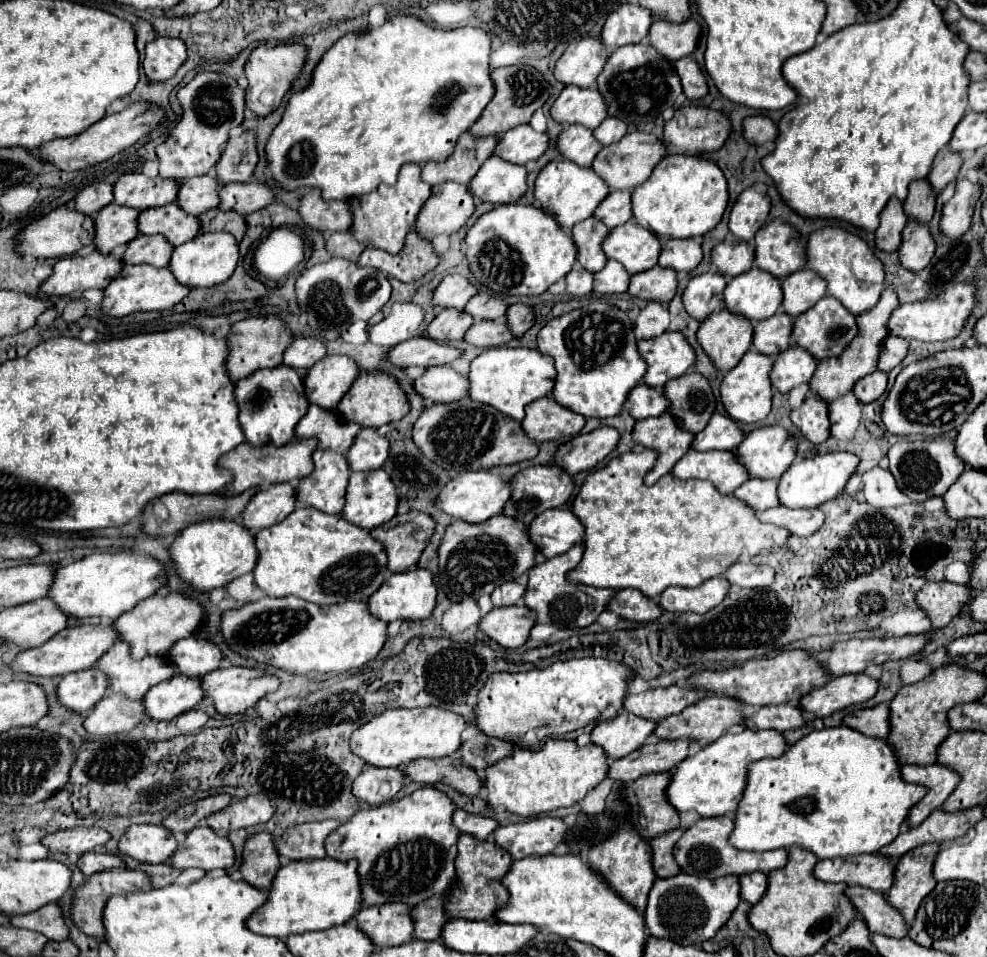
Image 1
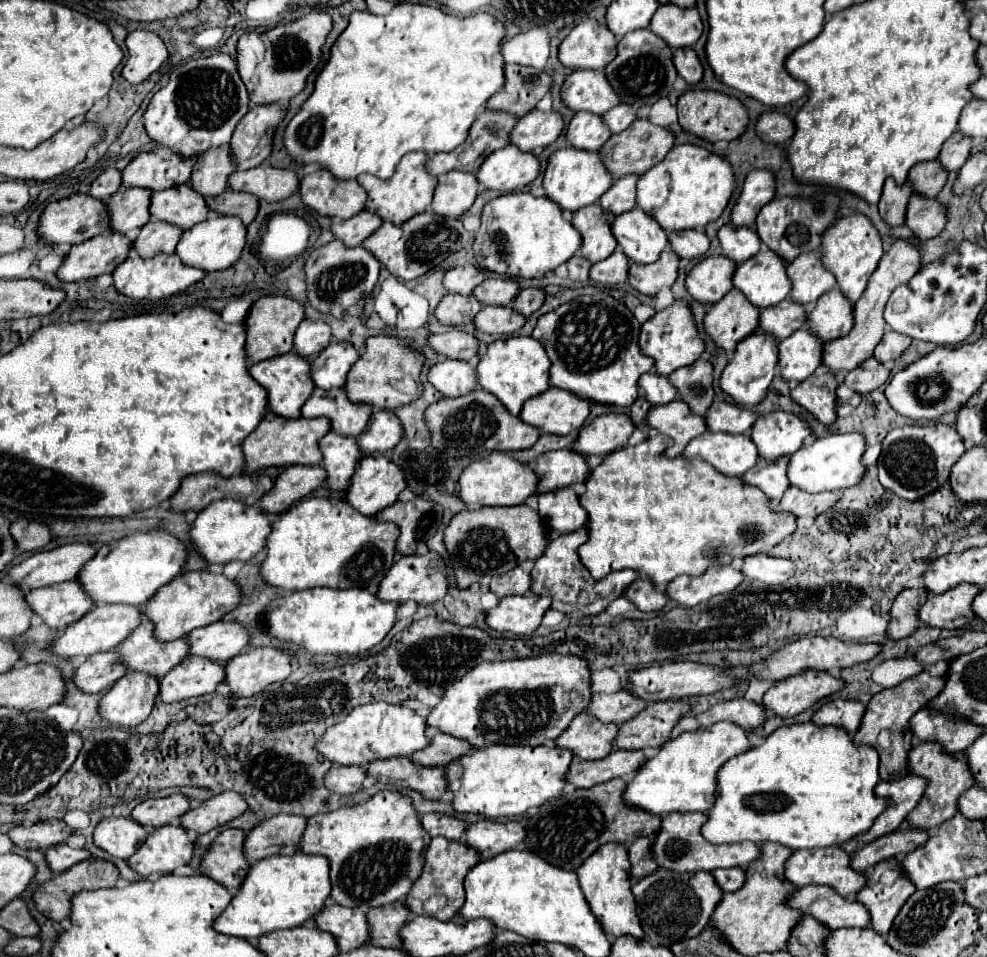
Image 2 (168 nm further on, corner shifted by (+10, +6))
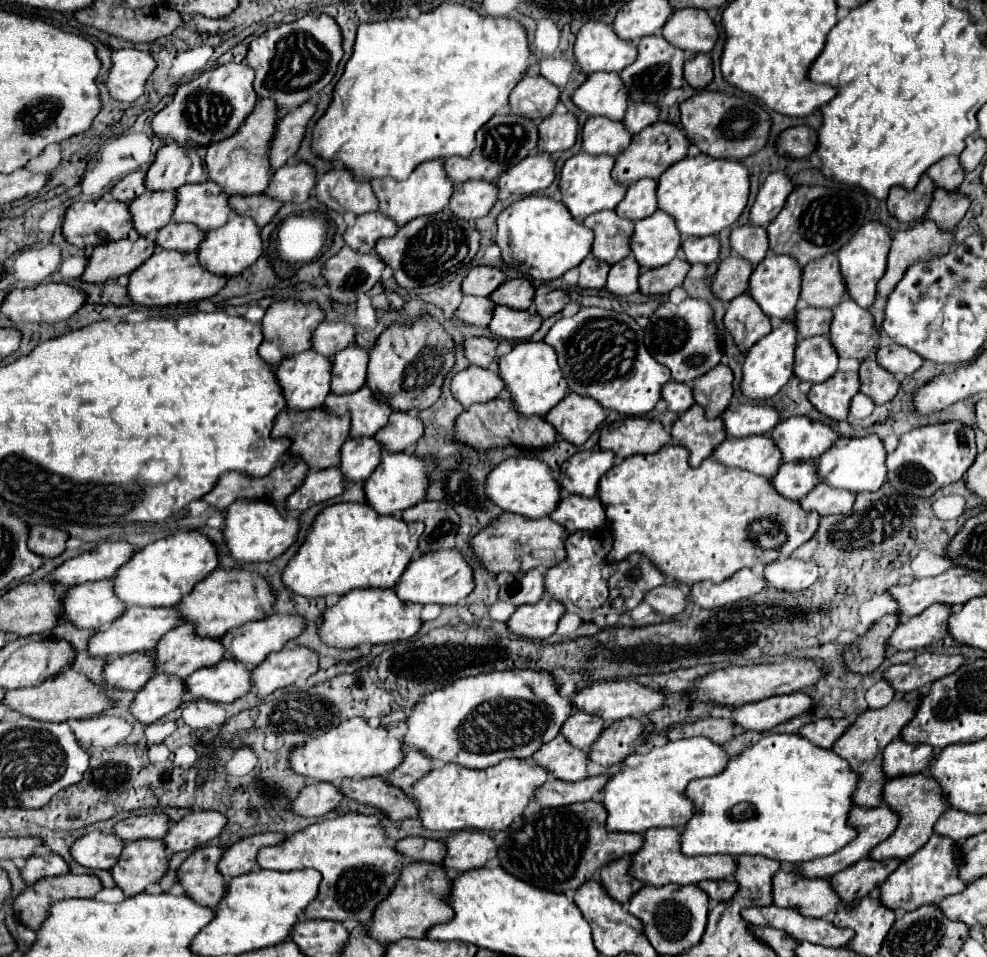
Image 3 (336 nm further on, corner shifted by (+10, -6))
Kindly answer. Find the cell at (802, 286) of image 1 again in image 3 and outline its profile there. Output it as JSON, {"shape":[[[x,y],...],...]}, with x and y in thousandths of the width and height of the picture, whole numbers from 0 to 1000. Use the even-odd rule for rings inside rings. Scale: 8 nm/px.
{"shape":[[[838,265],[822,272],[812,286],[812,313],[824,322],[844,322],[856,307],[848,268]]]}

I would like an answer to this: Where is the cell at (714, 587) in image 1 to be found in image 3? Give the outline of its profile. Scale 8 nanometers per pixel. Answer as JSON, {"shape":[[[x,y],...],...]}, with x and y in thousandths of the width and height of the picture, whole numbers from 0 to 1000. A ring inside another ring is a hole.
{"shape":[[[755,594],[751,598],[745,598],[730,610],[718,610],[718,608],[702,610],[698,625],[708,635],[728,635],[728,633],[759,625],[769,617],[773,617],[773,612],[775,612],[773,602],[763,600],[761,596]]]}

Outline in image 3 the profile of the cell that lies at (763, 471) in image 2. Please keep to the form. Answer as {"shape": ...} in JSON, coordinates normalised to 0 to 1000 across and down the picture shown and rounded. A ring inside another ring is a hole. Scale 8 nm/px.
{"shape":[[[824,481],[822,483],[799,483],[791,485],[787,495],[779,499],[779,506],[789,518],[795,518],[797,522],[810,522],[820,514],[820,510],[828,508],[828,497],[824,497]]]}

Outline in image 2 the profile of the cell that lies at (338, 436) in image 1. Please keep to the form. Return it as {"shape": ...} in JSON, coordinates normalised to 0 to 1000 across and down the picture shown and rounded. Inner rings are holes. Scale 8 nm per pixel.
{"shape":[[[319,405],[317,414],[305,426],[305,435],[307,437],[329,435],[335,439],[337,451],[343,451],[348,456],[364,456],[376,437],[376,424],[356,420],[352,416],[350,405],[333,410]]]}

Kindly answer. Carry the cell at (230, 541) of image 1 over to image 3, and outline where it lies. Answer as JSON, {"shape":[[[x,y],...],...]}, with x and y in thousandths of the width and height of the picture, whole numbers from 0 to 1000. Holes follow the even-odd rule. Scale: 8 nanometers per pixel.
{"shape":[[[240,522],[232,531],[228,531],[228,550],[226,562],[232,579],[238,587],[275,587],[285,581],[297,566],[303,554],[303,543],[291,537],[291,543],[283,537],[283,533],[273,525],[258,522]]]}

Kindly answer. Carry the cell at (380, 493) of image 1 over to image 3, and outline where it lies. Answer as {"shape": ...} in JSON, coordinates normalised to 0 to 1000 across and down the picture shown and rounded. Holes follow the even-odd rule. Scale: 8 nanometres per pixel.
{"shape":[[[404,472],[404,474],[390,474],[386,485],[378,491],[378,495],[370,502],[370,520],[372,527],[386,539],[400,539],[404,541],[408,533],[420,529],[429,518],[433,510],[433,497],[439,491],[437,481],[427,481],[418,476],[416,472]]]}

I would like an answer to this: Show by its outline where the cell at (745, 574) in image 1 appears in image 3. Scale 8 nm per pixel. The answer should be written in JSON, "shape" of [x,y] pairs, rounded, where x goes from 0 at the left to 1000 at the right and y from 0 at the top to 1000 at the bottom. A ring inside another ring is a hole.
{"shape":[[[791,583],[775,591],[773,604],[781,614],[793,619],[807,619],[820,614],[830,604],[830,594],[824,587]]]}

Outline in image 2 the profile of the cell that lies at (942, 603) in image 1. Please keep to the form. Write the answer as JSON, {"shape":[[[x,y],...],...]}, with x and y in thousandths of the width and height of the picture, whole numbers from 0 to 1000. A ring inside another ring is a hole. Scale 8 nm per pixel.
{"shape":[[[937,614],[915,617],[903,633],[903,639],[901,639],[903,648],[901,648],[901,654],[897,658],[899,667],[903,667],[903,669],[919,667],[931,654],[929,637],[937,631],[937,627],[939,627]]]}

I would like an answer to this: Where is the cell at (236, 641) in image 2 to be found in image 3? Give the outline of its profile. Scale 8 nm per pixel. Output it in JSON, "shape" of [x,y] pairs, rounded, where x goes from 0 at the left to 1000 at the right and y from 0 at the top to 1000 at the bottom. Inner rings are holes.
{"shape":[[[277,642],[277,644],[268,644],[266,648],[258,648],[258,650],[250,650],[242,656],[232,658],[228,665],[222,667],[222,671],[226,673],[228,681],[240,690],[246,692],[248,696],[260,696],[264,694],[264,690],[268,690],[268,685],[273,681],[283,681],[293,669],[297,669],[299,665],[303,665],[307,658],[307,648],[303,644],[293,644],[293,642]]]}

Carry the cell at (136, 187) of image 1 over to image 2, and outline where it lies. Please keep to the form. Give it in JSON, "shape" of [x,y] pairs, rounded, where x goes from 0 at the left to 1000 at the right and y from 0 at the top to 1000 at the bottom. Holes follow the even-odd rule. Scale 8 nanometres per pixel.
{"shape":[[[155,155],[139,161],[125,178],[125,194],[141,194],[153,199],[167,199],[191,190],[198,167],[185,167],[169,155]]]}

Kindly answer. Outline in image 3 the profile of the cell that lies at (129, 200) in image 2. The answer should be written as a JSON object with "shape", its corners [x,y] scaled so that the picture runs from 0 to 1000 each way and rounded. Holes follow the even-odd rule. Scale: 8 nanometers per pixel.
{"shape":[[[147,199],[141,207],[131,211],[135,238],[141,247],[155,247],[159,240],[173,232],[175,201],[151,201]]]}

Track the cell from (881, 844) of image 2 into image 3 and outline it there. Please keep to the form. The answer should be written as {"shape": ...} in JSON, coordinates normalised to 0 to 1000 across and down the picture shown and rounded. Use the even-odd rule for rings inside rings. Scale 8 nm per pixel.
{"shape":[[[884,897],[870,899],[868,903],[852,909],[848,915],[842,915],[842,924],[852,936],[854,945],[860,945],[891,928],[897,915],[901,915],[913,901],[915,901],[913,897],[893,899],[893,901]]]}

